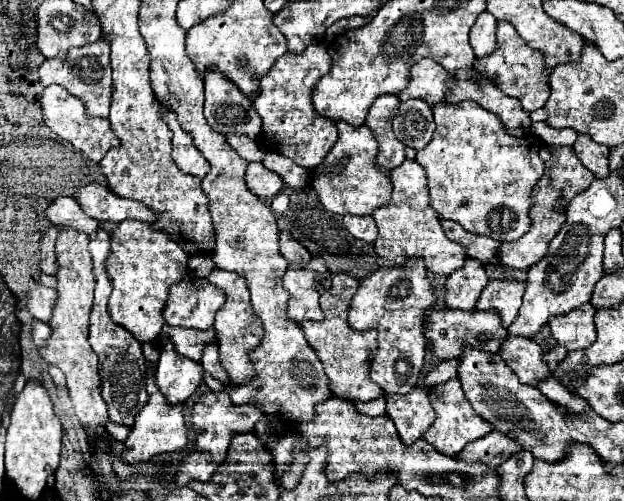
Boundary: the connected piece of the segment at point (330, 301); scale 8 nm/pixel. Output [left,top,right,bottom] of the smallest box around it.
[302,274,386,402]

